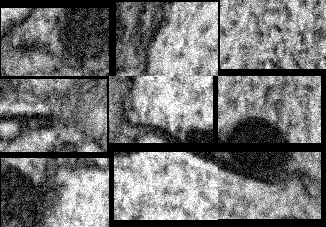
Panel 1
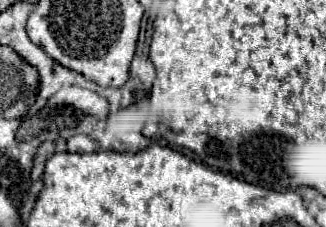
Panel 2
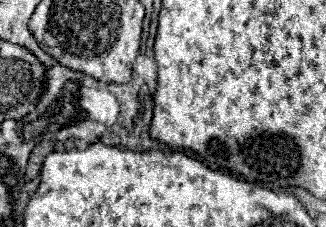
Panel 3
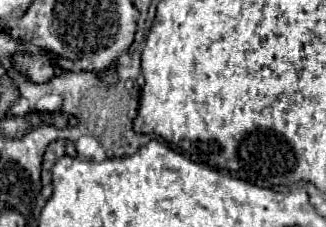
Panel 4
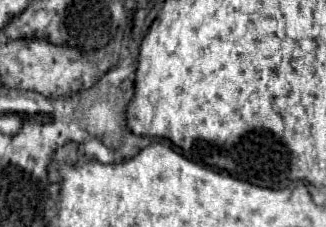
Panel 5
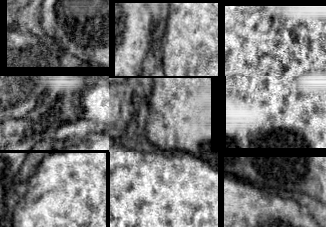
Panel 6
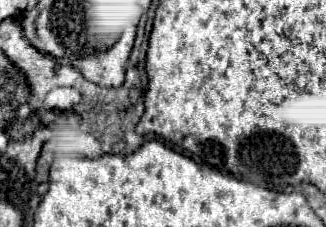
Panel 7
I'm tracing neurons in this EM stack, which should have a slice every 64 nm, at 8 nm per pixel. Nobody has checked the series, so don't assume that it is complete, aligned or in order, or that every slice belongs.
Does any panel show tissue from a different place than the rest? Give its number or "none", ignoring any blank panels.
none

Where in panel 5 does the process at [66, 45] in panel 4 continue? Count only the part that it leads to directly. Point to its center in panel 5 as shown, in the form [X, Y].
[76, 0]

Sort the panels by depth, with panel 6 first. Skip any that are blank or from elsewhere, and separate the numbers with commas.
6, 3, 2, 7, 4, 1, 5

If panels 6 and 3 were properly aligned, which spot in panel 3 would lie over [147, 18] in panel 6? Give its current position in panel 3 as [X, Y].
[141, 15]

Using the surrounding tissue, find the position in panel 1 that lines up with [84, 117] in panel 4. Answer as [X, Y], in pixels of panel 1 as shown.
[82, 120]

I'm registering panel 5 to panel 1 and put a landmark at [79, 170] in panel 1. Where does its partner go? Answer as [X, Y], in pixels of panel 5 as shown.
[79, 164]

